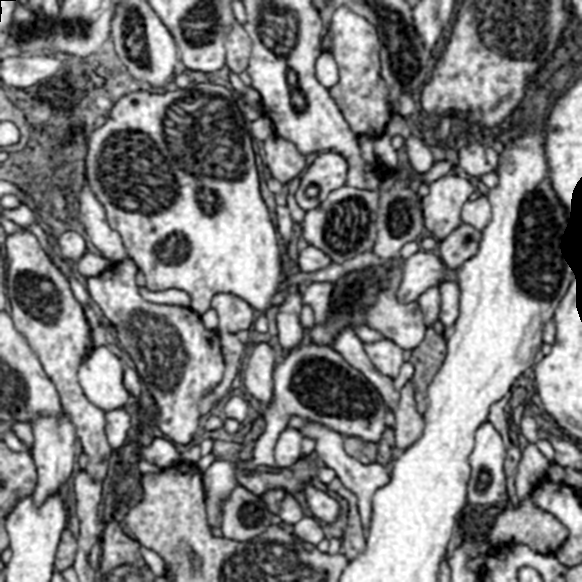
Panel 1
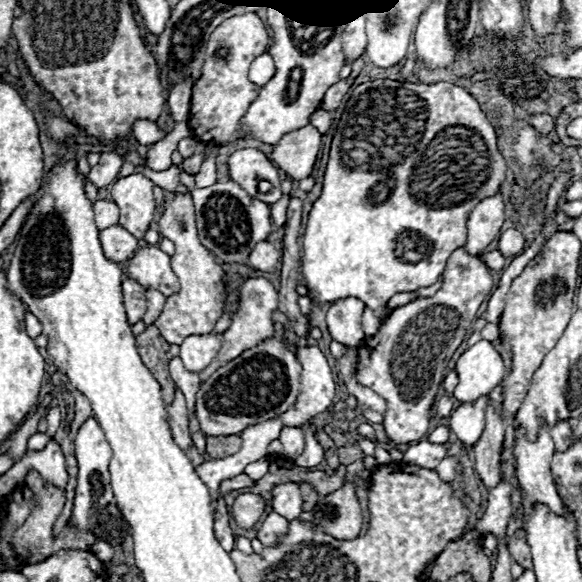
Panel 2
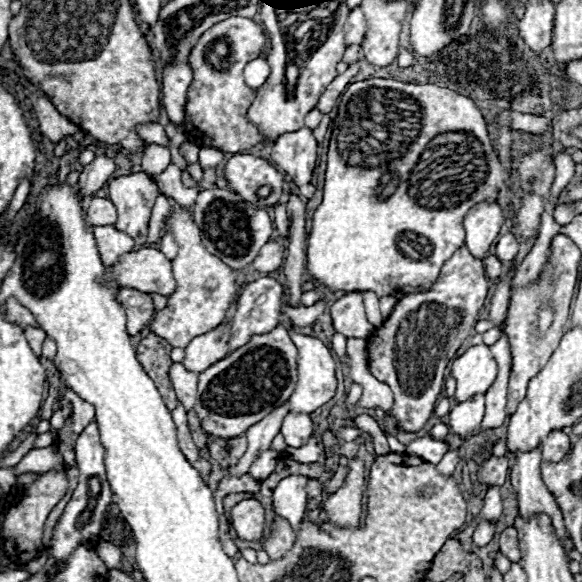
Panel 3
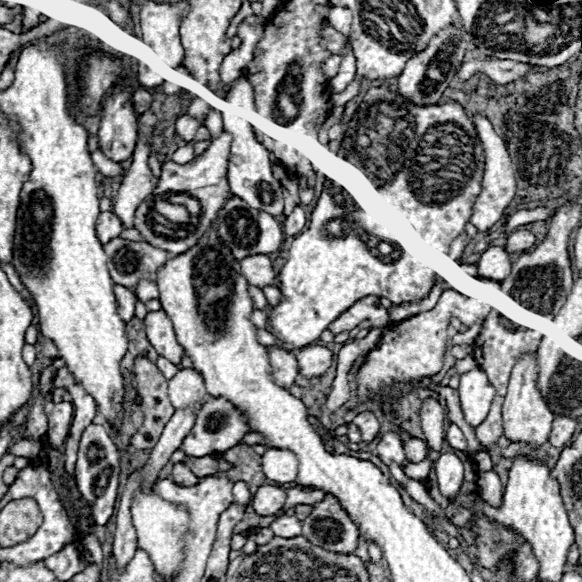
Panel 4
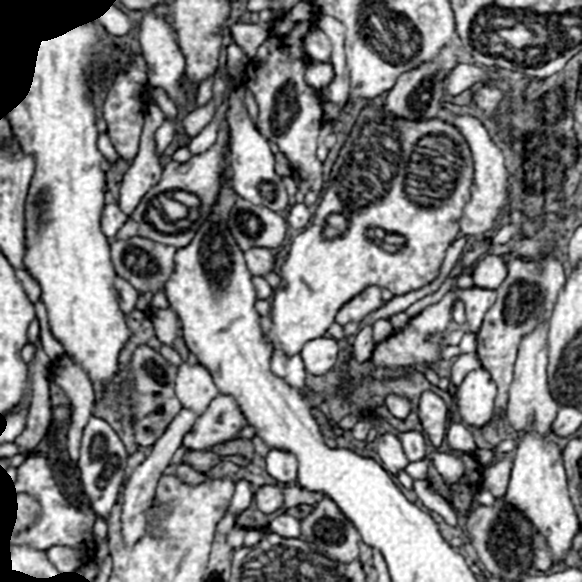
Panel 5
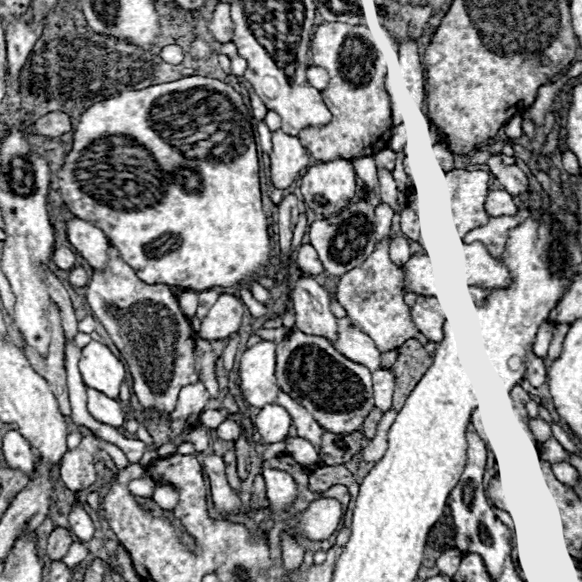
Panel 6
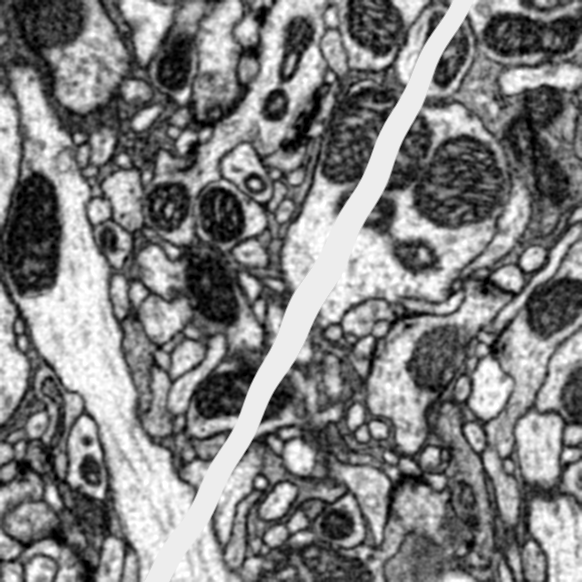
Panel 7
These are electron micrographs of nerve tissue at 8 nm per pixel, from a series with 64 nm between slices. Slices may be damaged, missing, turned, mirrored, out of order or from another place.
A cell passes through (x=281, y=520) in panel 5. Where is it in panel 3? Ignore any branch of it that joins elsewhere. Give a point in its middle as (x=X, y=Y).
(x=290, y=499)

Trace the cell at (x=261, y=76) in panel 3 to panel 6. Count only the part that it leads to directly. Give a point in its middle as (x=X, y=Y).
(x=317, y=77)

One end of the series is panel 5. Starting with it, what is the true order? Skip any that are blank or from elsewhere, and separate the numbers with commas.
5, 4, 7, 1, 2, 3, 6

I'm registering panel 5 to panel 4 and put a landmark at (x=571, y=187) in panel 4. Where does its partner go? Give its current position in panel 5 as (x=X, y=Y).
(x=566, y=195)

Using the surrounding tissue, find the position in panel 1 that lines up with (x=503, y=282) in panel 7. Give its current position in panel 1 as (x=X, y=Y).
(x=97, y=272)

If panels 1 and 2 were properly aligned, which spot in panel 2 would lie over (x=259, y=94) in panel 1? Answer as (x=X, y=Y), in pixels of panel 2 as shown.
(x=327, y=92)

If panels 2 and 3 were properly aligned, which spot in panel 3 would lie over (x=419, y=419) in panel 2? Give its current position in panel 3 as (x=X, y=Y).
(x=420, y=414)

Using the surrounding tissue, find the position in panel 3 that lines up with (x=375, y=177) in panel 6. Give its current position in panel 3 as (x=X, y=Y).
(x=199, y=168)

